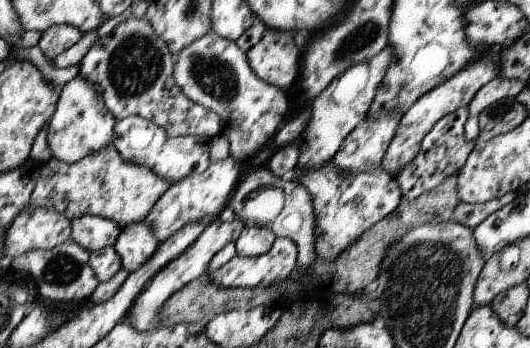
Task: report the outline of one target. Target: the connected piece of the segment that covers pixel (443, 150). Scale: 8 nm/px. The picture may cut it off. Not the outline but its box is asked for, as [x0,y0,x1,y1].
[396,105,479,201]

